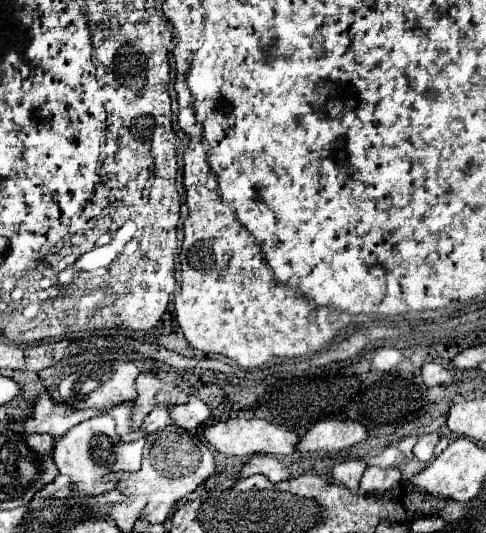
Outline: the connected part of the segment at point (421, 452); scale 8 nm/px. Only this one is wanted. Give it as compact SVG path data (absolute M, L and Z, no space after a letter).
M431 432L427 436L423 436L415 446L413 446L413 456L421 462L429 462L433 460L433 448L437 446L439 442L439 434L437 432Z

